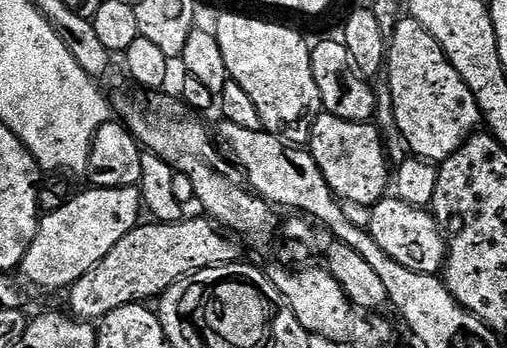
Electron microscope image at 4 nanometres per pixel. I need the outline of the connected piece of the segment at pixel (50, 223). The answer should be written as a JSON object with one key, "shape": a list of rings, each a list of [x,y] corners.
{"shape":[[[91,186],[88,189],[75,198],[70,197],[59,209],[40,217],[37,237],[33,238],[19,267],[20,274],[22,273],[29,283],[45,290],[68,289],[88,273],[101,258],[105,258],[125,234],[138,227],[141,220],[139,212],[142,213],[143,207],[142,191],[137,186],[111,188]]]}

